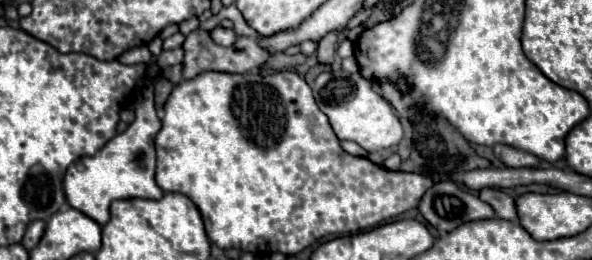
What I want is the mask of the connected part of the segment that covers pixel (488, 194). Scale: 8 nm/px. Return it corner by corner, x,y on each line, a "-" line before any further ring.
482,188
480,190
480,200
488,202
494,208
498,218
504,218
504,220
510,220
510,222
518,220
514,198
510,198
502,190
498,190
498,188

